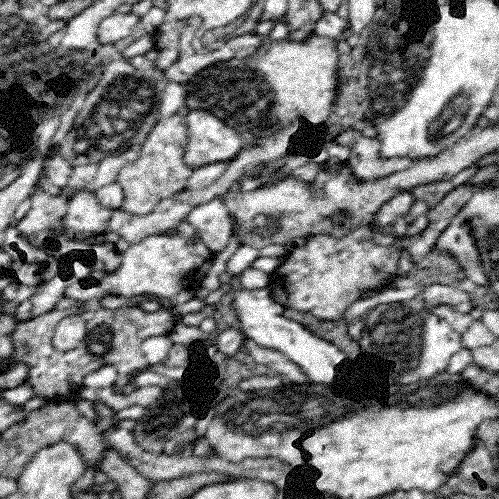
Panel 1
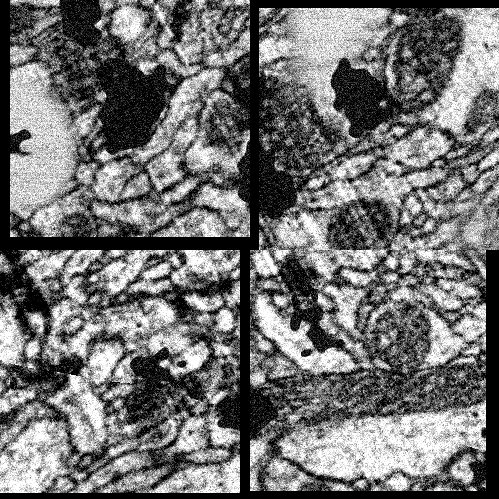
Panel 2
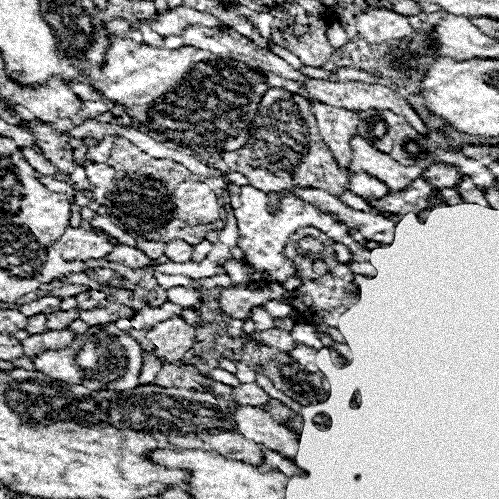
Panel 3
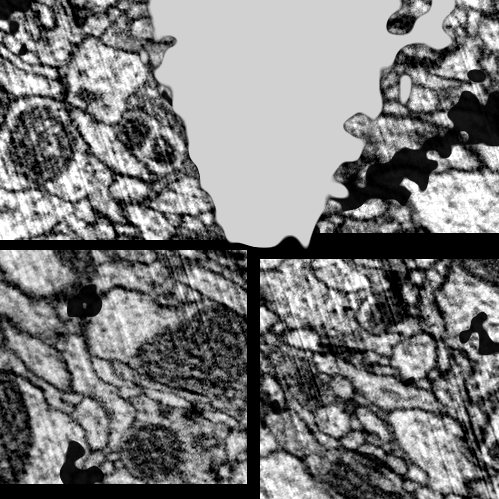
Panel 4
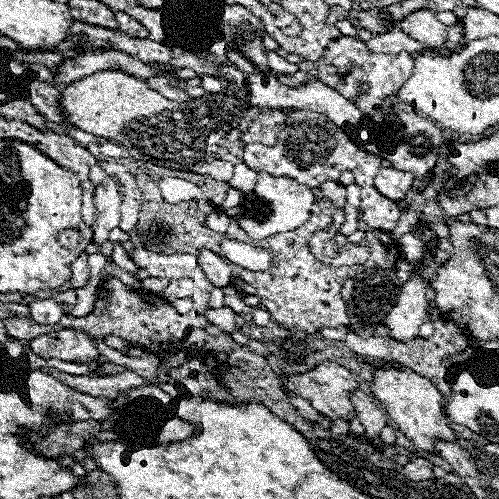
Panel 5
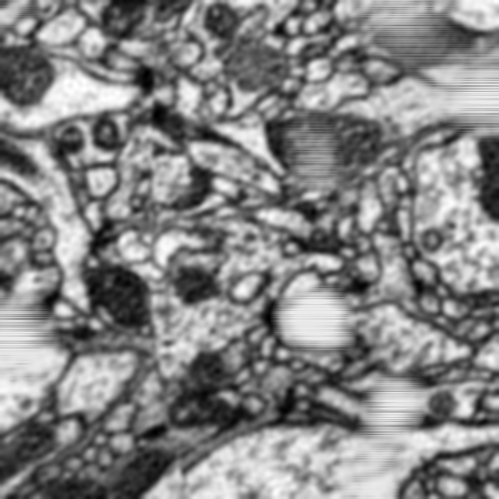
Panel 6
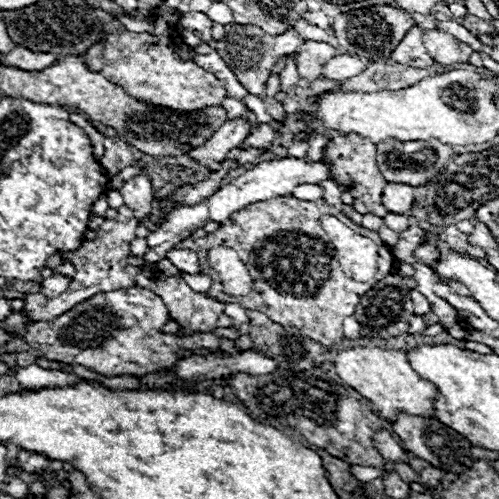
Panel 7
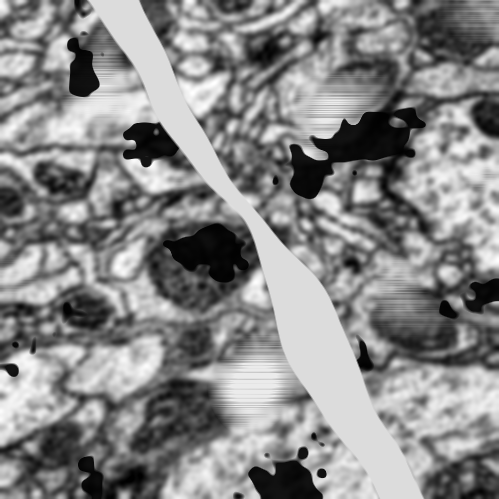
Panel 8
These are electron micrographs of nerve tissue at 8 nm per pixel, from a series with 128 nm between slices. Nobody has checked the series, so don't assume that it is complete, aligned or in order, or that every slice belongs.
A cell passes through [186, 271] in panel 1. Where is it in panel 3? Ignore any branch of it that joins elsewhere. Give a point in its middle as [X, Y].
[263, 237]

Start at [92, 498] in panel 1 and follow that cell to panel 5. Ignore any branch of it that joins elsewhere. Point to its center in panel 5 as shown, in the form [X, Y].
[419, 469]

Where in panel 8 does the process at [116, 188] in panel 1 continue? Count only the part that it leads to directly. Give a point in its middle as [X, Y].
[74, 213]

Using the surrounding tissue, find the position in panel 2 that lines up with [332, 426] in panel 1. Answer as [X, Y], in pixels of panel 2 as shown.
[330, 421]

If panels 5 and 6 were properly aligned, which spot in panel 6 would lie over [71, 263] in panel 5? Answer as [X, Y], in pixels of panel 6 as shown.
[430, 264]

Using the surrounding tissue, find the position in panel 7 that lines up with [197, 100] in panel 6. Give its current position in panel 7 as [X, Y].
[303, 83]

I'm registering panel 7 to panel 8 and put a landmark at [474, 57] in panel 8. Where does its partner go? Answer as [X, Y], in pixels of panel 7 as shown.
[27, 59]

